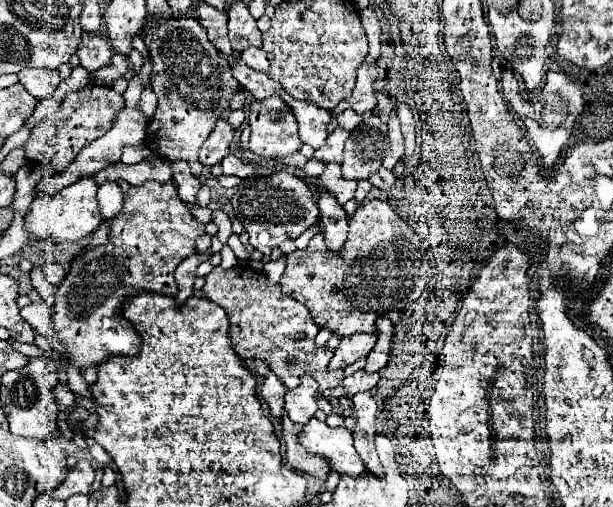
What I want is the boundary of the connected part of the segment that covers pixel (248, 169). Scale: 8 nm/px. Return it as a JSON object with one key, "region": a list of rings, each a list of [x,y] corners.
{"region":[[[232,154],[222,160],[222,168],[224,168],[224,174],[226,174],[226,176],[234,174],[234,176],[240,176],[240,178],[246,178],[246,176],[250,176],[250,174],[254,172],[250,164],[242,162],[240,158],[236,158],[236,156],[232,156]]]}

